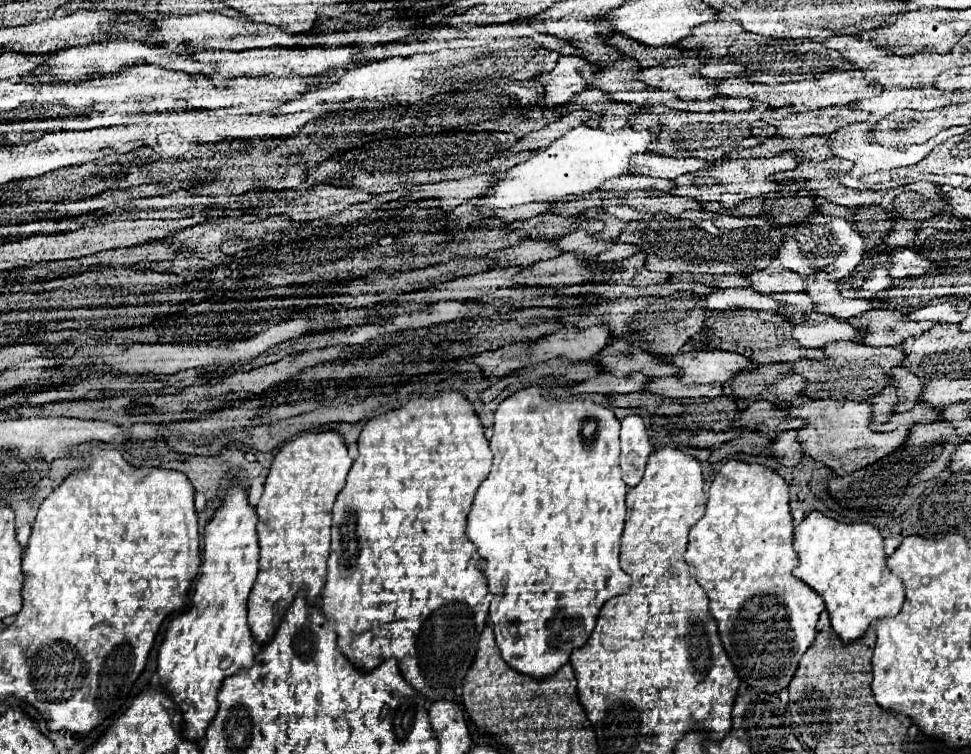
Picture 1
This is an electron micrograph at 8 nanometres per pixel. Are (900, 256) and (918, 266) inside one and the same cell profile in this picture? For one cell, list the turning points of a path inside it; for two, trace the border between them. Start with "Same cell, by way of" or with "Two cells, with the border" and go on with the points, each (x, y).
Same cell, by way of (911, 258)

